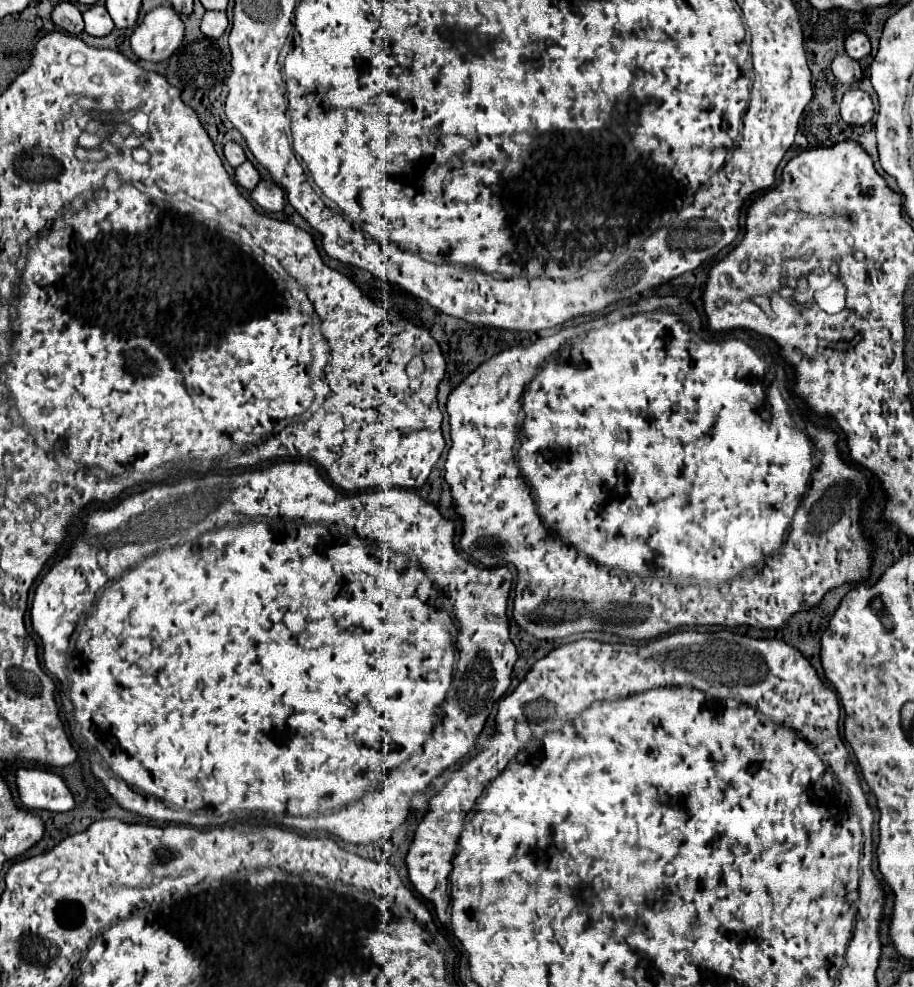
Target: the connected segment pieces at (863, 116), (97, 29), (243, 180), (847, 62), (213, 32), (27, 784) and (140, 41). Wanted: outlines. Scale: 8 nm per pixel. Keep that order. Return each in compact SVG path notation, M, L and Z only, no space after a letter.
M850 89L844 93L840 103L840 115L850 125L864 125L874 115L874 103L862 89Z
M94 5L84 13L84 25L86 25L84 31L94 37L104 37L114 29L114 21L110 19L106 7L102 5Z
M244 161L244 163L236 169L236 181L238 181L244 189L252 191L252 189L258 185L260 175L258 175L258 171L254 169L254 165L252 165L250 161Z
M846 53L834 57L834 61L832 61L832 71L834 71L836 81L838 81L838 83L844 83L844 85L854 85L854 83L862 77L860 63L854 61L852 57L848 57Z
M206 11L206 15L202 17L202 33L210 39L218 39L222 37L222 33L226 31L228 27L228 19L226 19L226 13L222 11Z
M18 769L16 787L26 809L66 813L74 809L74 797L60 775L46 769Z
M156 7L130 37L132 51L144 61L166 61L184 39L184 23L172 7Z

